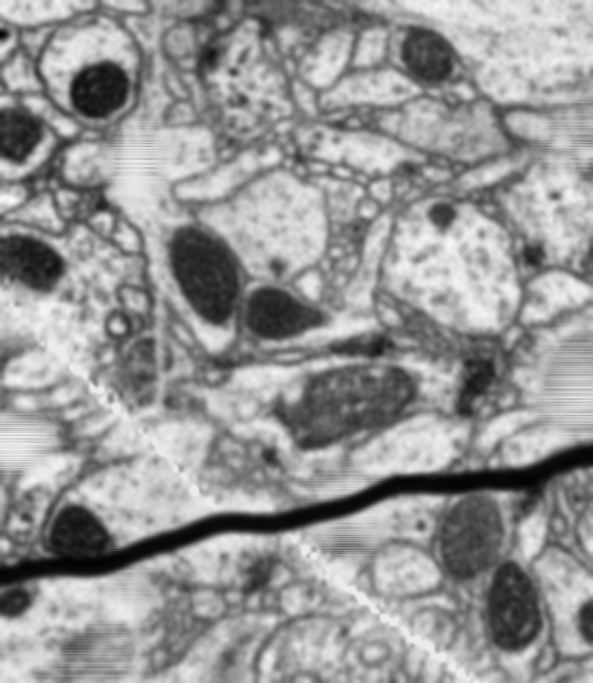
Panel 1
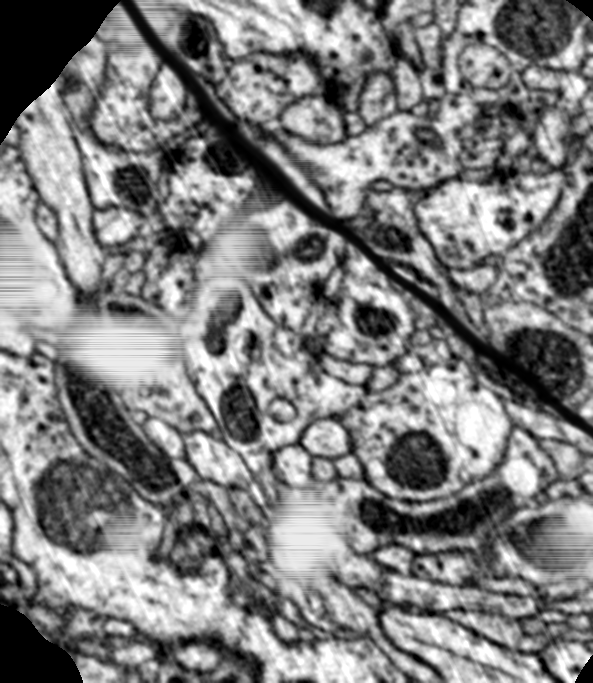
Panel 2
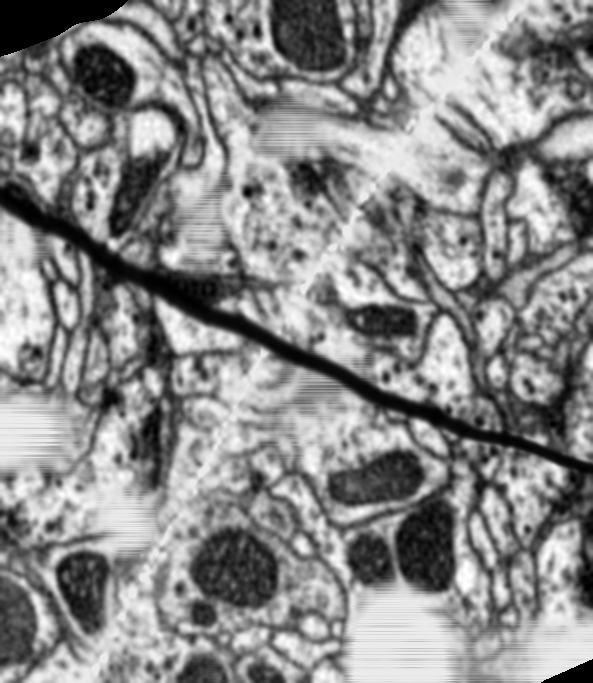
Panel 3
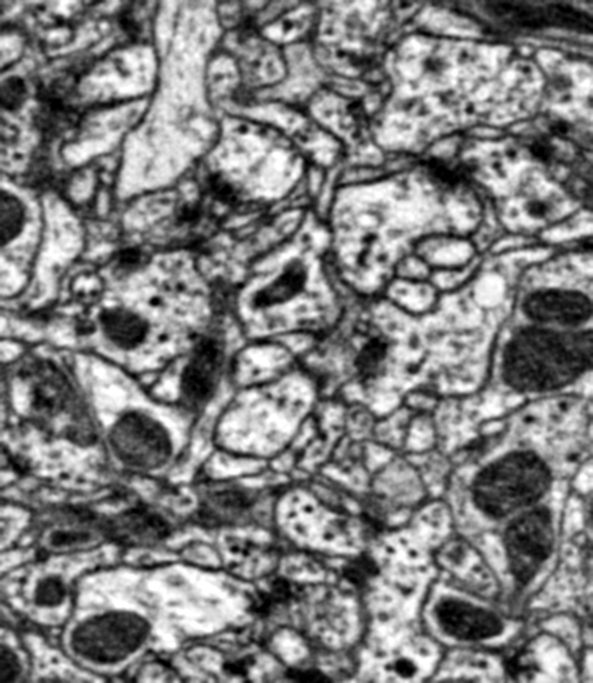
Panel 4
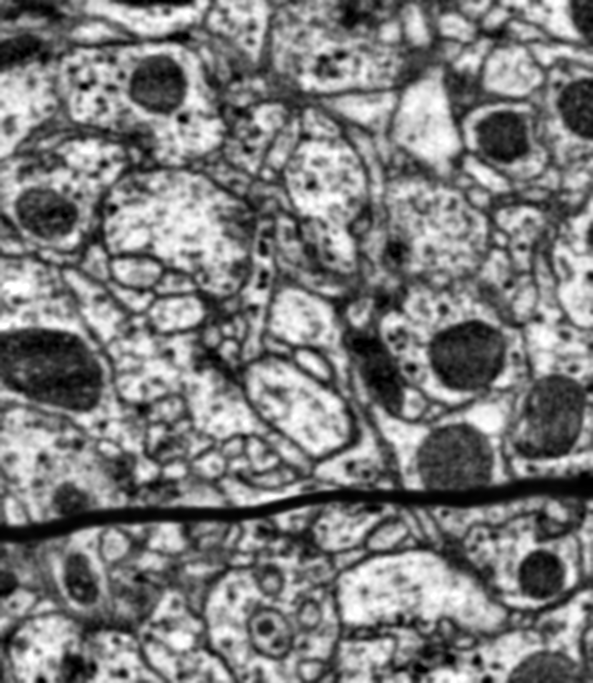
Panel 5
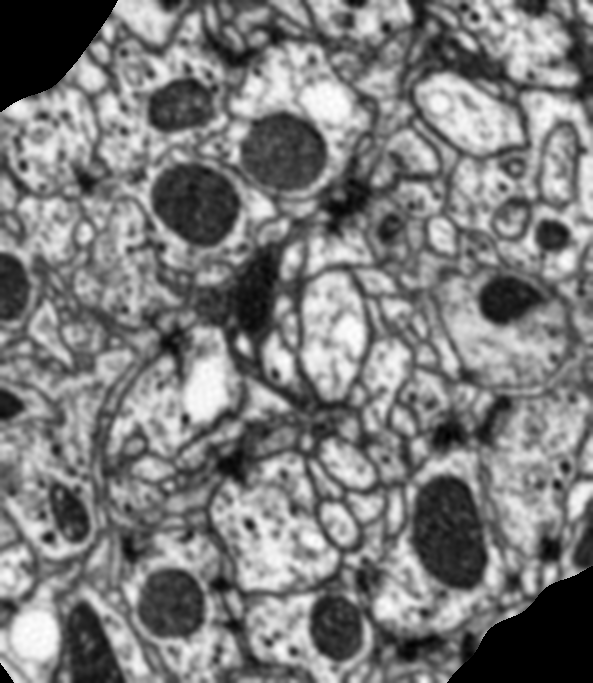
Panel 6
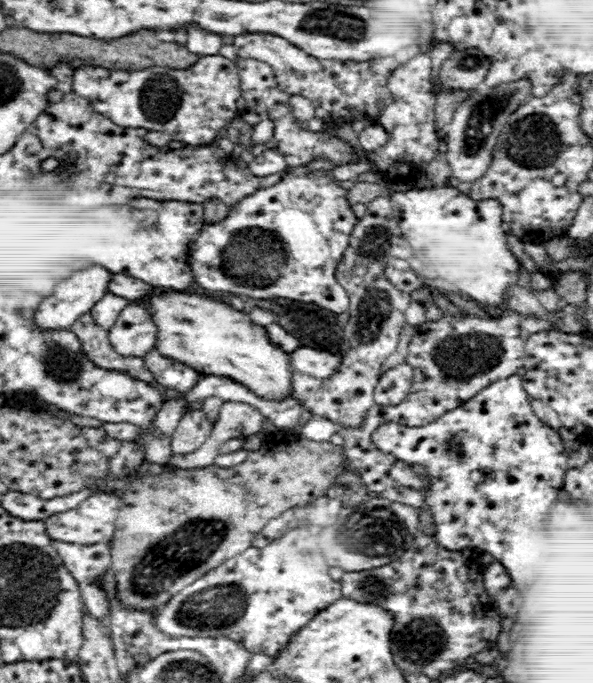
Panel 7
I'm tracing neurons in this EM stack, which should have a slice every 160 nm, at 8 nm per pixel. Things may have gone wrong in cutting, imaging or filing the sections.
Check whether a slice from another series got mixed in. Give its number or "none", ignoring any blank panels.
1

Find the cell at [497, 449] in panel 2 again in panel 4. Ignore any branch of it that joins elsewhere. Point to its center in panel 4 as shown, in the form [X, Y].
[446, 353]

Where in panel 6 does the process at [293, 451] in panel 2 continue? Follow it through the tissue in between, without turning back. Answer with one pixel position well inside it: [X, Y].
[345, 530]

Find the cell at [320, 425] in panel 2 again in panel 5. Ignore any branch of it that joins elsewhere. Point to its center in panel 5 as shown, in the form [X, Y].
[176, 314]

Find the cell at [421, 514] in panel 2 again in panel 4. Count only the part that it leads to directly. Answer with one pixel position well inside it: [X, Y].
[565, 338]

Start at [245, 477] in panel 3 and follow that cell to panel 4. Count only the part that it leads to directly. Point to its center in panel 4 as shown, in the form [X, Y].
[435, 469]

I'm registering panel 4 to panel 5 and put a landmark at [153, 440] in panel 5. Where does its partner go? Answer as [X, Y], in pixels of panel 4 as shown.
[440, 423]

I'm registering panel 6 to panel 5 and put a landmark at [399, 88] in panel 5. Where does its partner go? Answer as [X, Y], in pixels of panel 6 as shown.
[26, 411]

